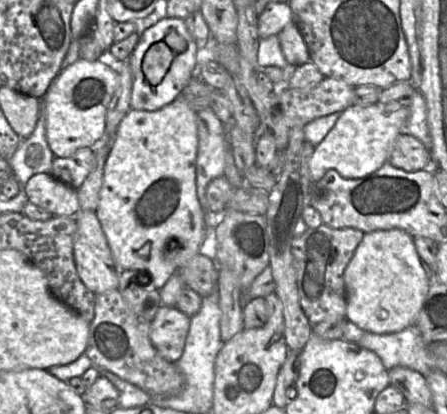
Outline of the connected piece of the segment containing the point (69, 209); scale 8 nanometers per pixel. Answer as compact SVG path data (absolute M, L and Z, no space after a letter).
M38 173L23 185L28 202L53 216L75 216L79 208L77 191L50 174Z

